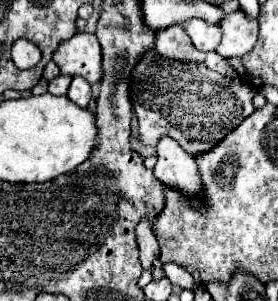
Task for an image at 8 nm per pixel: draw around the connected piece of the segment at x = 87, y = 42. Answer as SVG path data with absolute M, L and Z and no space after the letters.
M78 32L70 40L64 40L58 44L58 50L52 56L54 62L46 64L44 68L44 78L52 80L56 76L68 74L68 76L82 76L90 84L96 84L102 76L100 70L100 44L94 34L88 32Z

